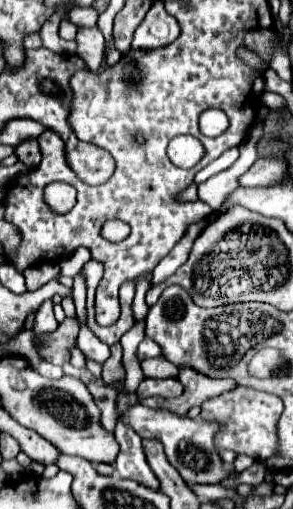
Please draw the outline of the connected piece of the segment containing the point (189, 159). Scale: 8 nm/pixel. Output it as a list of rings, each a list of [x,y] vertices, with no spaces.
[[[181,135],[169,143],[169,159],[173,165],[181,169],[195,167],[203,159],[203,155],[205,155],[205,147],[197,137]]]

